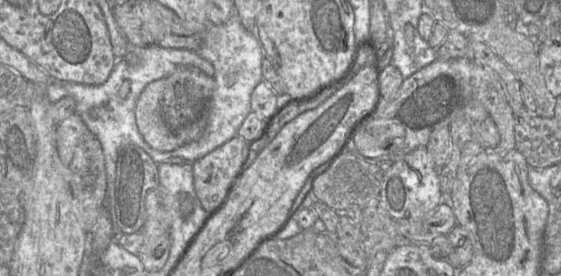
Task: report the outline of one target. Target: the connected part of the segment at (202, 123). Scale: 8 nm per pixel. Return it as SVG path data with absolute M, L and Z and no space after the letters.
M166 78L149 83L141 92L135 107L135 118L140 134L155 150L168 152L198 140L207 126L209 102L200 116L179 132L172 132L161 115L161 99Z

